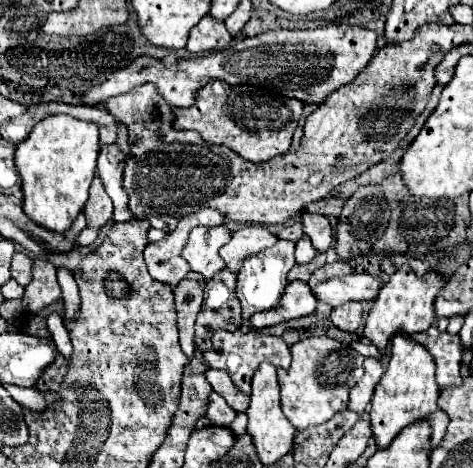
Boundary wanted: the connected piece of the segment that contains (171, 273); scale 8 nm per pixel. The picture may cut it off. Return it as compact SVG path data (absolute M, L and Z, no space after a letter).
M203 209L203 211L191 213L183 219L179 219L177 229L173 229L165 239L161 239L157 243L149 243L145 247L145 263L149 267L149 273L157 281L175 287L189 273L189 265L181 257L181 251L189 239L191 229L197 225L217 227L223 223L225 223L223 215L219 215L219 211L211 211L211 209Z

